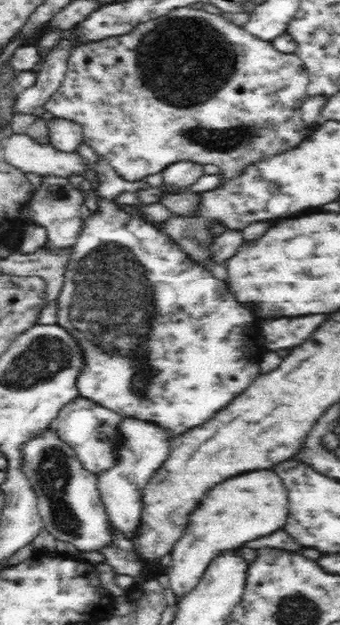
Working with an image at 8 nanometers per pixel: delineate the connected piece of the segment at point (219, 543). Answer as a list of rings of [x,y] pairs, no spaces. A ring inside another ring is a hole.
[[[267,469],[233,477],[231,481],[223,481],[223,485],[211,489],[207,499],[203,499],[203,505],[199,505],[199,509],[195,509],[191,515],[190,526],[187,526],[184,536],[170,553],[172,563],[166,574],[169,576],[169,589],[175,597],[175,604],[198,584],[212,559],[227,549],[241,548],[241,543],[283,529],[287,513],[287,489],[281,477]]]

